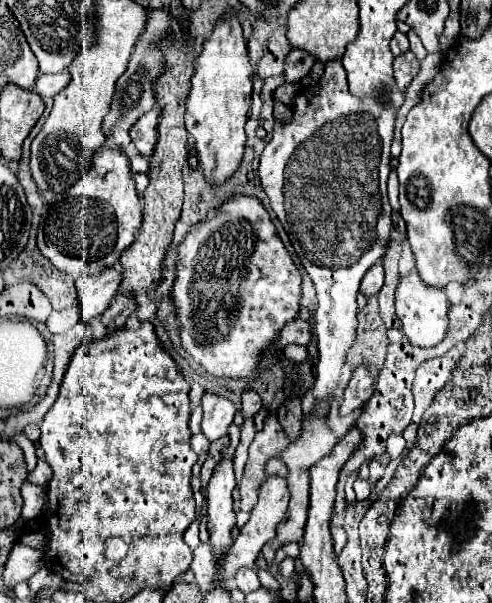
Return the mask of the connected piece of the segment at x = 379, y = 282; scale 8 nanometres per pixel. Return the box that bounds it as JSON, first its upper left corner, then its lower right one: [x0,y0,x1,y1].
[360,263,384,297]

